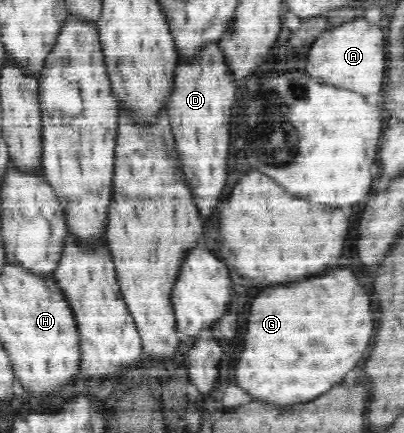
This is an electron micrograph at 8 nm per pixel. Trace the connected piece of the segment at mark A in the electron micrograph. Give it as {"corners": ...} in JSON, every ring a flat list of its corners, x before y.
{"corners":[[354,19,347,25,333,27,331,31,325,31,319,39,314,41,304,61,307,61,305,73,315,77,319,83,345,87,361,95,379,93,383,87,385,61,387,61,383,29,377,25,371,25,365,19]]}

